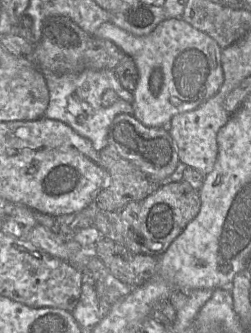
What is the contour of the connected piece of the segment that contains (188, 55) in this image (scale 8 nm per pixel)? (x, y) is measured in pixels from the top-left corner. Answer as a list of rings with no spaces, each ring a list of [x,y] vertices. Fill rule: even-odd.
[[[182,18],[164,19],[151,33],[144,36],[135,36],[114,25],[109,20],[101,24],[93,36],[113,42],[135,62],[138,70],[138,81],[133,91],[133,115],[145,126],[167,127],[174,115],[200,107],[216,95],[223,84],[224,74],[221,65],[222,49],[215,40],[192,27],[182,20]],[[156,69],[162,72],[163,83],[159,92],[154,94],[149,88],[149,78]]]

